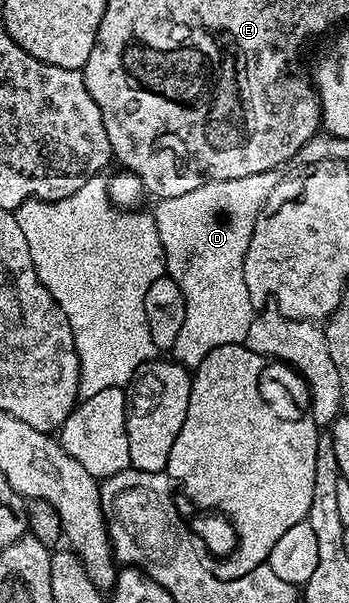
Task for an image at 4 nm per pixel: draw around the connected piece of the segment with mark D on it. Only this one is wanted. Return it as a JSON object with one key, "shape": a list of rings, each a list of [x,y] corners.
{"shape":[[[276,169],[260,172],[256,176],[240,176],[240,180],[216,180],[208,184],[200,184],[200,188],[192,188],[192,192],[184,192],[184,196],[159,198],[153,203],[155,206],[152,206],[152,213],[156,220],[156,232],[160,232],[160,244],[164,248],[166,257],[166,274],[174,279],[184,296],[184,325],[180,328],[180,336],[176,336],[176,344],[172,351],[173,361],[187,368],[193,368],[200,364],[200,360],[204,360],[204,356],[208,356],[208,352],[212,352],[212,348],[245,343],[248,336],[248,324],[252,324],[256,307],[252,304],[252,296],[248,296],[248,284],[244,284],[244,256],[248,252],[248,240],[252,240],[252,228],[256,228],[258,213],[264,208],[266,198],[272,192],[272,188],[276,188],[276,184],[280,184],[283,177],[283,171]]]}

